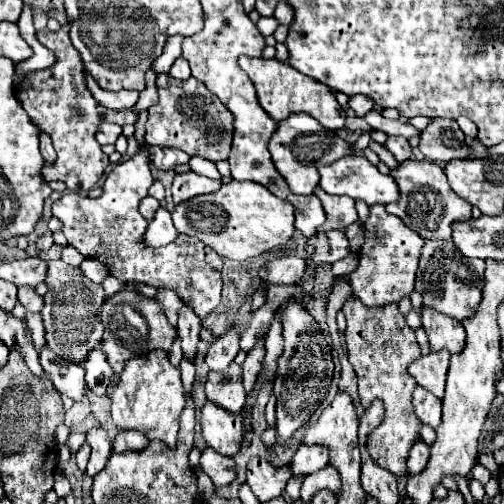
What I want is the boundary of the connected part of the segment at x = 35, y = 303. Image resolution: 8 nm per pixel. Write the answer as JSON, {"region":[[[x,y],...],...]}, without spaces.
{"region":[[[19,287],[19,303],[33,313],[39,313],[43,309],[43,299],[35,293],[33,287]]]}

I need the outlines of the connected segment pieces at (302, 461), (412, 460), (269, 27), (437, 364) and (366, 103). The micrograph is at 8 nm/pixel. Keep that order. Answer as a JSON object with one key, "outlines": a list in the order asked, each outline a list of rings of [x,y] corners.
{"outlines":[[[[299,445],[297,453],[291,459],[293,475],[309,475],[315,473],[329,463],[329,451],[323,445]]],[[[417,441],[411,451],[409,451],[409,457],[407,457],[407,469],[409,469],[409,475],[417,475],[425,469],[425,463],[429,461],[429,445],[423,443],[423,441]]],[[[261,17],[259,21],[257,21],[257,29],[259,29],[259,33],[263,35],[263,37],[267,37],[267,35],[273,35],[273,31],[277,29],[277,21],[273,19],[273,17]]],[[[441,349],[435,353],[421,355],[419,359],[415,359],[409,365],[409,373],[415,377],[417,385],[429,389],[439,399],[445,391],[445,375],[447,375],[447,367],[449,367],[449,355],[451,355],[449,351]]],[[[353,95],[349,99],[349,107],[355,111],[357,117],[365,117],[373,109],[373,101],[365,99],[365,95]]]]}

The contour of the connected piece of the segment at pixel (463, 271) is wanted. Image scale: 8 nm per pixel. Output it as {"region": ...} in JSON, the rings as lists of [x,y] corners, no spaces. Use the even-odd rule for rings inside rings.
{"region":[[[427,239],[419,257],[415,289],[423,295],[423,305],[437,307],[437,311],[453,315],[457,321],[463,321],[465,317],[473,315],[477,303],[481,301],[483,271],[485,261],[463,257],[457,251],[453,239]]]}

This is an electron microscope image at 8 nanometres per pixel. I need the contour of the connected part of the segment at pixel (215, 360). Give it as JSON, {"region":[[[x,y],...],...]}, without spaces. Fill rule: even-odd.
{"region":[[[229,329],[225,335],[217,337],[217,341],[209,347],[205,363],[211,371],[225,371],[237,353],[239,353],[239,333],[237,329]]]}

